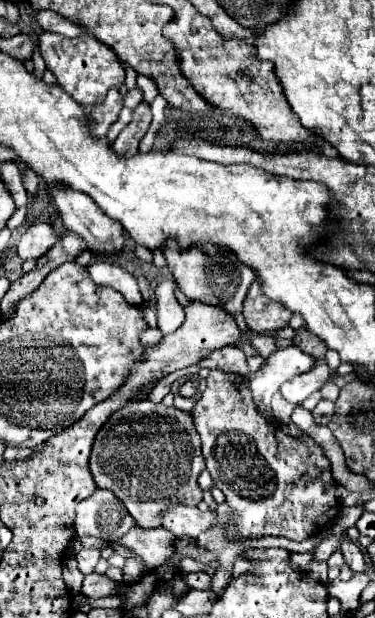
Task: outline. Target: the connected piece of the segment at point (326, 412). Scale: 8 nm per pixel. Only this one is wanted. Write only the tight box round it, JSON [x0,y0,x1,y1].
[312,400,334,424]

